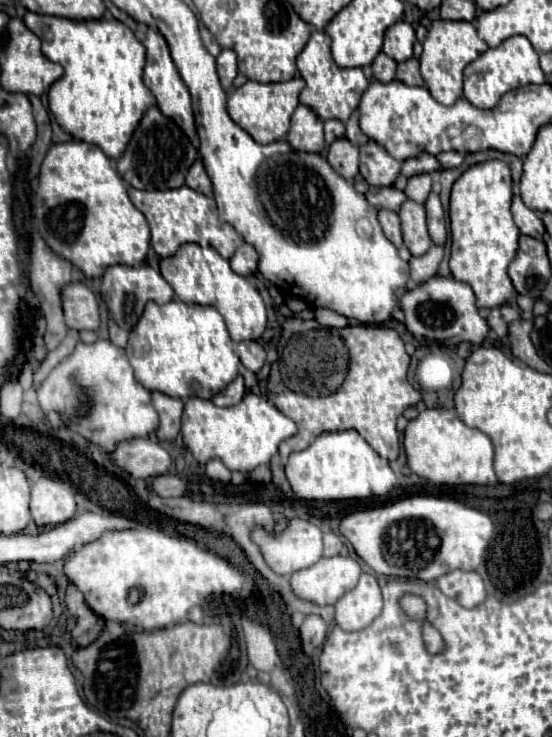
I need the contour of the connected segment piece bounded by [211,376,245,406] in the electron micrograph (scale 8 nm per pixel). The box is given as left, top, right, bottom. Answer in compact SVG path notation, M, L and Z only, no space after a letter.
M237 376L223 392L215 394L215 396L211 398L211 402L213 402L215 406L235 406L235 404L239 404L239 400L243 398L243 394L245 394L243 376Z

